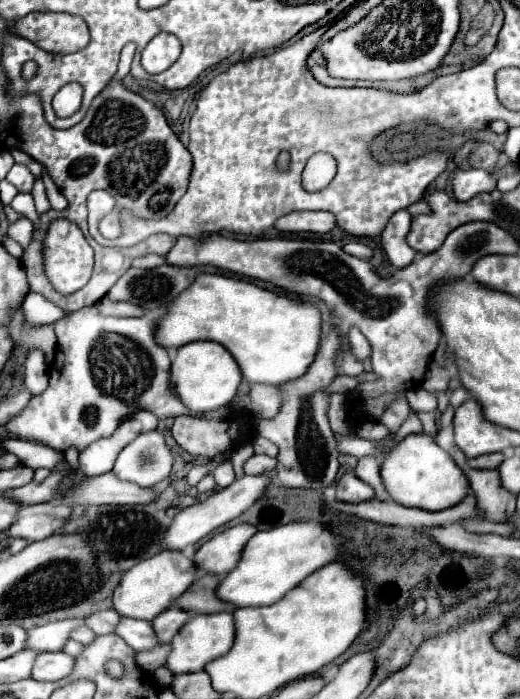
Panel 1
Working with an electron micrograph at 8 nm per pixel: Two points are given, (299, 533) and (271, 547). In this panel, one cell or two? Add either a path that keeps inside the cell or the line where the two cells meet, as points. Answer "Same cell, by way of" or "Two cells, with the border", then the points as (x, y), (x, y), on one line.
Same cell, by way of (285, 543)

